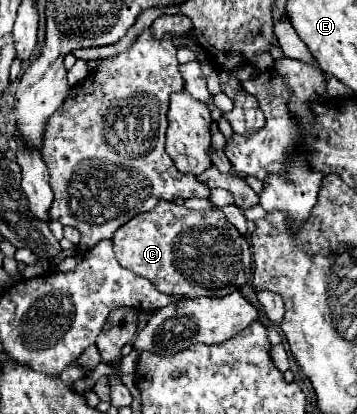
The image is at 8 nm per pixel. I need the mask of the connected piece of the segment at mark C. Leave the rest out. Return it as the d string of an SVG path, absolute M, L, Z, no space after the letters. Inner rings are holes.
M159 202L153 210L131 218L115 232L111 238L115 256L123 268L147 278L165 294L183 294L185 298L227 296L251 278L251 250L247 238L227 220L213 222L213 218L225 218L221 212L209 216L211 218L205 220L205 214L191 212L184 205ZM193 222L209 226L197 228L191 226Z

